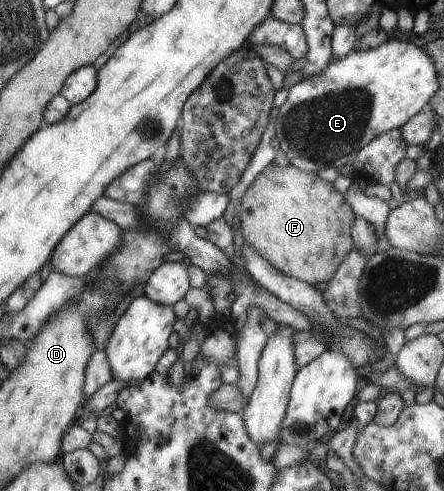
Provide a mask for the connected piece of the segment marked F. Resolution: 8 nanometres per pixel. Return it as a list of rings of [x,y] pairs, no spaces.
[[[293,165],[265,166],[236,205],[241,235],[279,272],[316,285],[328,283],[352,249],[353,208],[332,183]]]

